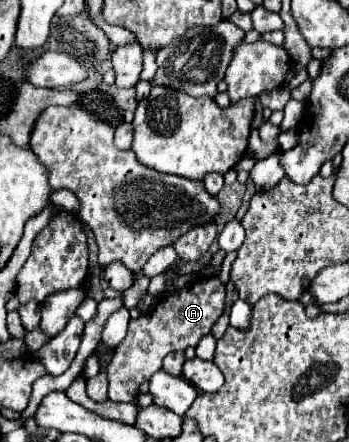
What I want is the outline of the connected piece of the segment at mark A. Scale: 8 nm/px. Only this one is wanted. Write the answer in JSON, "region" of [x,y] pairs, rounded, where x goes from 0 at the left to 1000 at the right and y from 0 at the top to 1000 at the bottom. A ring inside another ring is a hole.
{"region":[[[625,627],[550,636],[521,658],[470,672],[430,708],[372,726],[367,758],[327,790],[309,844],[309,898],[321,907],[378,907],[395,894],[395,871],[430,857],[464,830],[464,812],[493,794],[562,785],[573,762],[602,753],[607,735],[642,704],[642,645]]]}

